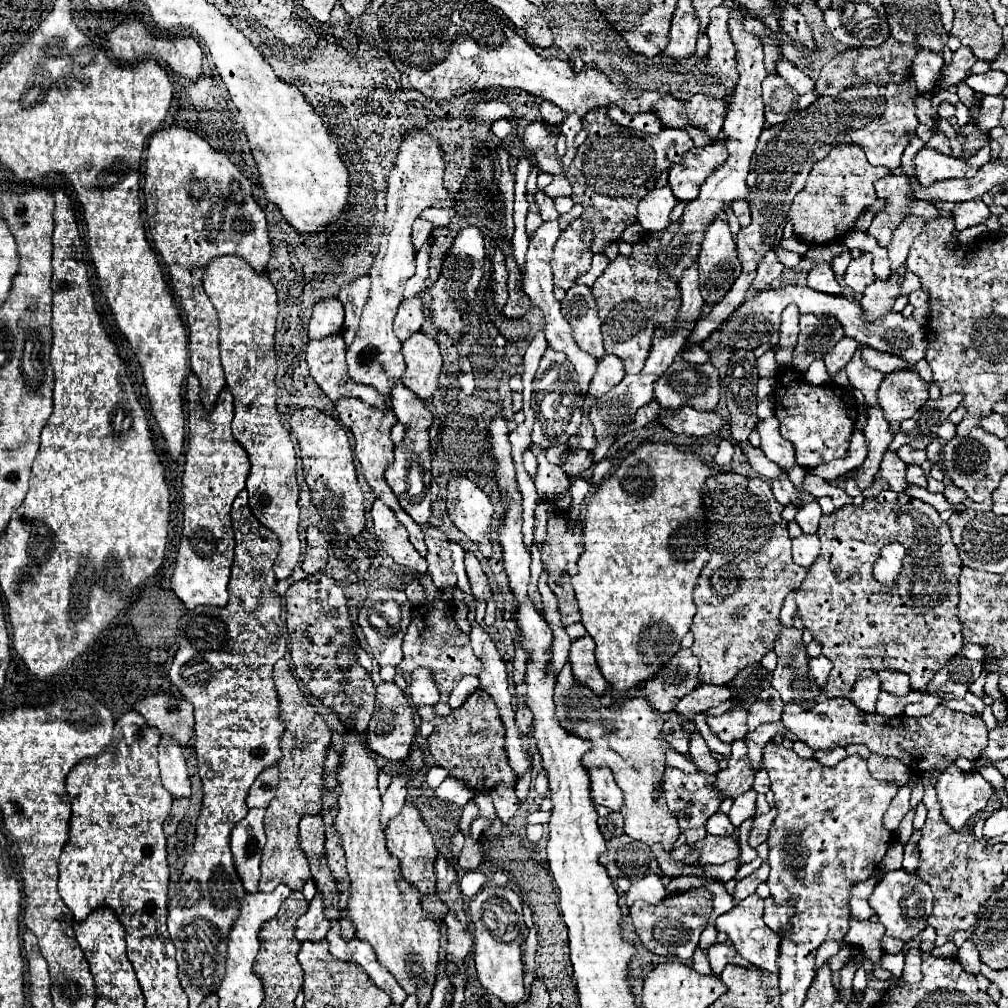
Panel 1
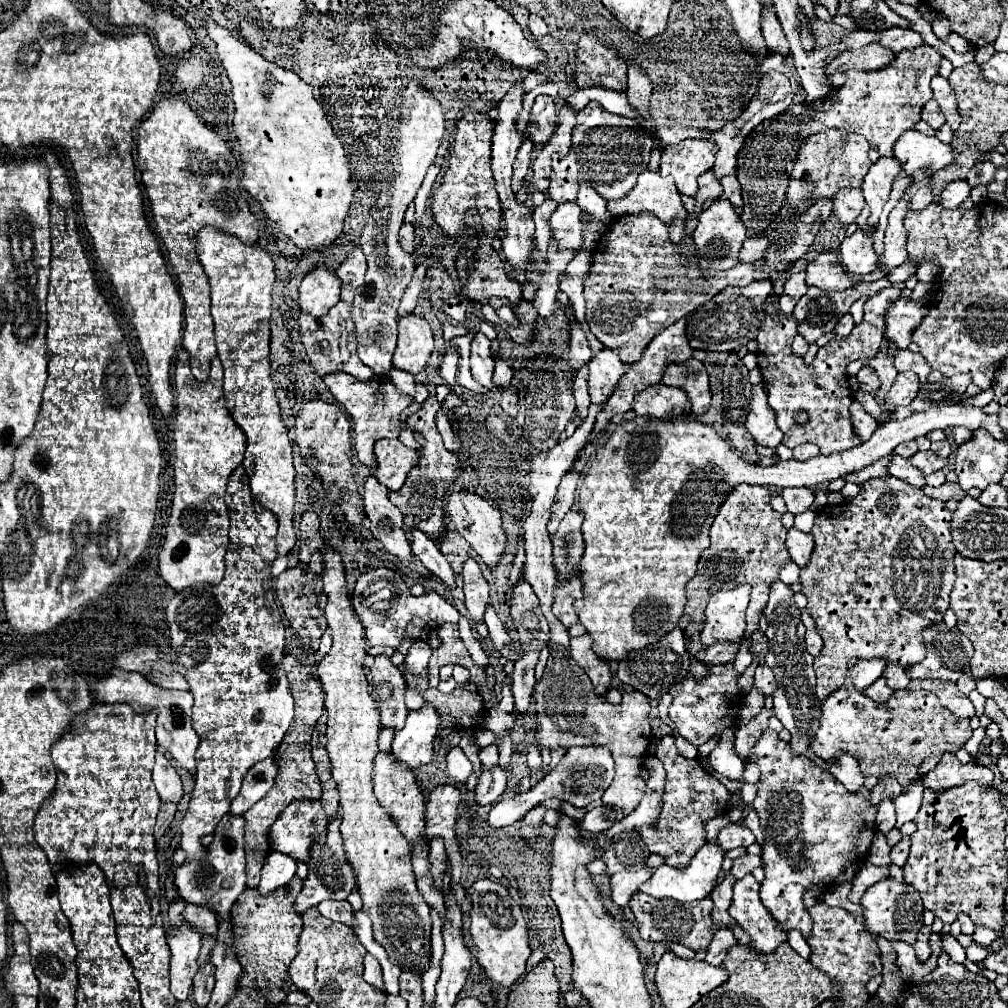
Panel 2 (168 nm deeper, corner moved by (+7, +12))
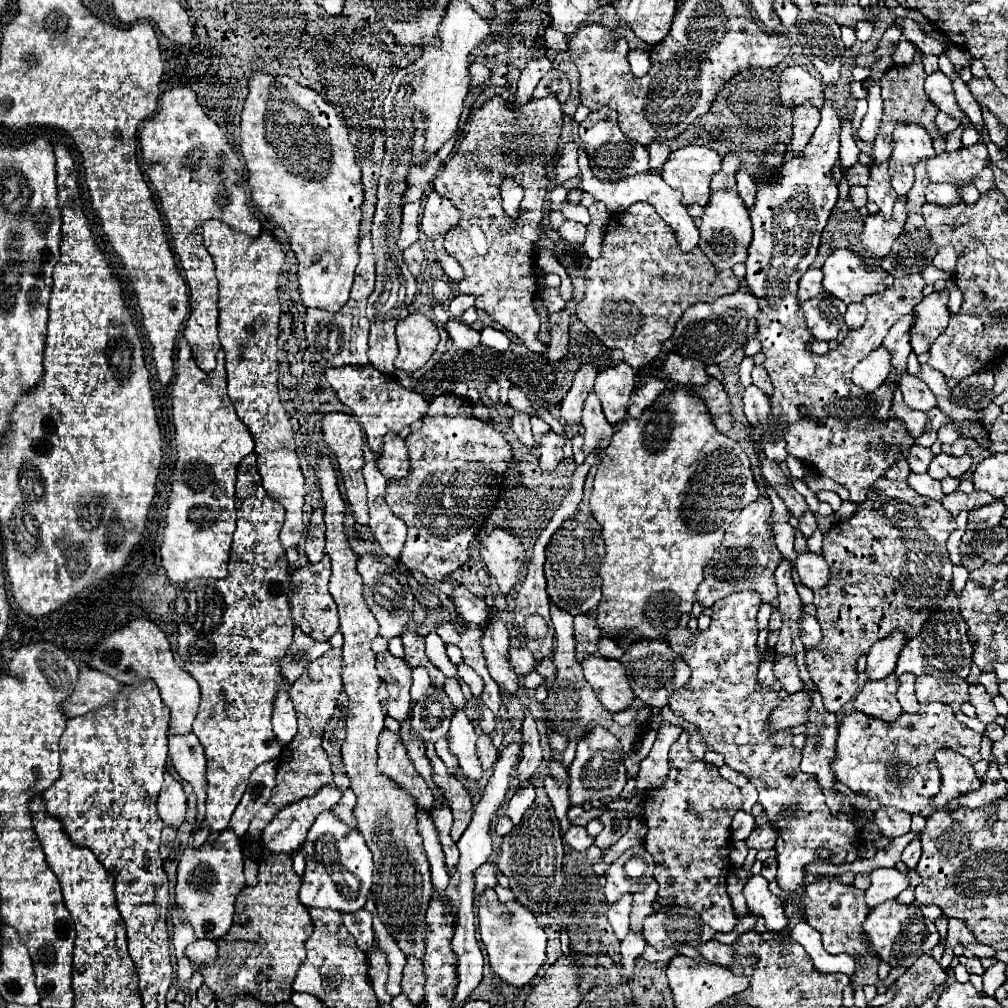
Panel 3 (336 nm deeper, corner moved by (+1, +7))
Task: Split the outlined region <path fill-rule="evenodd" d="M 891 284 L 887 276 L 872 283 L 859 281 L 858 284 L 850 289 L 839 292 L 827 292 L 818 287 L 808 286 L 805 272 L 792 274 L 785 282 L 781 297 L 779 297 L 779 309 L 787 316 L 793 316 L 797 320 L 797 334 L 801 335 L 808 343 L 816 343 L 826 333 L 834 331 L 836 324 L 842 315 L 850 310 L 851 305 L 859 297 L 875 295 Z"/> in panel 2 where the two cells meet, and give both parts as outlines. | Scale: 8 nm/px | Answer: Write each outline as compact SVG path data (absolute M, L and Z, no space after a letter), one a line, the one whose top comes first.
M805 272L792 274L785 282L781 297L779 297L779 309L787 316L791 316L796 302L806 295L809 289Z
M885 276L883 279L872 283L859 281L856 286L839 292L827 292L818 287L809 286L806 295L800 297L800 300L796 302L791 314L797 320L797 334L801 335L810 344L816 343L817 339L834 331L839 319L850 310L854 301L863 295L871 297L879 290L887 287L888 284L891 284L891 281L888 281L887 276Z

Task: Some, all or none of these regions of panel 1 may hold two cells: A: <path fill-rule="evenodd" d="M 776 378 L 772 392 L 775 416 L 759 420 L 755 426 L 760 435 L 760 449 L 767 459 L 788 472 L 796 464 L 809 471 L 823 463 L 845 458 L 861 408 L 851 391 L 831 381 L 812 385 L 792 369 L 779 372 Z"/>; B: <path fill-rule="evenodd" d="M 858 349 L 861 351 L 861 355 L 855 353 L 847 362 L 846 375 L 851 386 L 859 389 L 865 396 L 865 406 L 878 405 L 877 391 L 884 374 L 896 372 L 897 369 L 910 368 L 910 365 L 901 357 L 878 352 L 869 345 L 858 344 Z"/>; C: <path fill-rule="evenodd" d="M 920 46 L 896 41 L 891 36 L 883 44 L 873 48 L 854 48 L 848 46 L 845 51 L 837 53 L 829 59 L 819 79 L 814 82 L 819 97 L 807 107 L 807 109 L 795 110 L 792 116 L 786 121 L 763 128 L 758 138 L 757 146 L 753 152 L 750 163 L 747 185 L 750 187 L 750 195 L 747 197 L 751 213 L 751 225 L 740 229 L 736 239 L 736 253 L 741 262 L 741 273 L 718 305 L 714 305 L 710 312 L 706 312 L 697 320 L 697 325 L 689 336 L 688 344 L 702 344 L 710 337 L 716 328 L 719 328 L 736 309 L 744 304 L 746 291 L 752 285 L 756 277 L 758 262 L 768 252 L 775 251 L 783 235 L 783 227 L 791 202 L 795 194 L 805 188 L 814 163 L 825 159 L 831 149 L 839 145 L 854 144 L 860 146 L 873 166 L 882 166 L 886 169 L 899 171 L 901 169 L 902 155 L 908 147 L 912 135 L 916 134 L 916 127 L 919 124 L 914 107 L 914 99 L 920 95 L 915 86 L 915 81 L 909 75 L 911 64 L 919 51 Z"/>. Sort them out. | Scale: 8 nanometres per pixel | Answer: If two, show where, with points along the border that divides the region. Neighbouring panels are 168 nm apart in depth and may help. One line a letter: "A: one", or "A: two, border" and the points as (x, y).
A: two, border (773, 416), (778, 420), (779, 432), (793, 445), (794, 457), (797, 463)
B: two, border (861, 354), (862, 359), (869, 366), (884, 373)
C: two, border (908, 73), (898, 83), (851, 85), (835, 95), (819, 96)

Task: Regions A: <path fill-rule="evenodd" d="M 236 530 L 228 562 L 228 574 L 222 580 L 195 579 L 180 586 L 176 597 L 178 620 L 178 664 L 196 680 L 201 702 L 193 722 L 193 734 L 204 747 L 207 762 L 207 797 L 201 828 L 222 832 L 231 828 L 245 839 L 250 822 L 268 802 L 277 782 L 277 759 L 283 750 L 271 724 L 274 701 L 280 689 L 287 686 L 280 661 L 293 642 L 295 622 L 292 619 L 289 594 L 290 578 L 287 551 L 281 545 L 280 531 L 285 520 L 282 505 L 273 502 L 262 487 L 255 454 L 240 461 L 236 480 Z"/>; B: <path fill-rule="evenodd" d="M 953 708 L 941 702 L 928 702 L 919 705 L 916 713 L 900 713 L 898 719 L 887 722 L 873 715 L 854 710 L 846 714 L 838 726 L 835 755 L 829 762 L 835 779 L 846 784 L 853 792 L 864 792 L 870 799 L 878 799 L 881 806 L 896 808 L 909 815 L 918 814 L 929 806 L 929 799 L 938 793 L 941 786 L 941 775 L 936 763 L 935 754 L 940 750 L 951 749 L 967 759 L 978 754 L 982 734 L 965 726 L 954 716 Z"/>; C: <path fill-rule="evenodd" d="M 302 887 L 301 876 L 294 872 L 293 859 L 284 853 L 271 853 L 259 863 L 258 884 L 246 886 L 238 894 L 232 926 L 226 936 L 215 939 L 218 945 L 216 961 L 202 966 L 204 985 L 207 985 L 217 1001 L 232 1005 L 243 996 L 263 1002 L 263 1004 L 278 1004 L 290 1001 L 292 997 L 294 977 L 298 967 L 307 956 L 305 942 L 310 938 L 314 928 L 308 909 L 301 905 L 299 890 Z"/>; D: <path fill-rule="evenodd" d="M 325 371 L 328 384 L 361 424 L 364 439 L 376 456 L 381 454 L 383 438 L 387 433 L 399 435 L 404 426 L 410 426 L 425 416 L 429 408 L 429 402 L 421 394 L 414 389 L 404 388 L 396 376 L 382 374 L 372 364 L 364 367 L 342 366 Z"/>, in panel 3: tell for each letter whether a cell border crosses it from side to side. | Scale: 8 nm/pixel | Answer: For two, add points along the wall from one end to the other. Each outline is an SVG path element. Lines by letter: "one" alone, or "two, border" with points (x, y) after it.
A: two, border (276, 761), (264, 761), (249, 774), (245, 790), (231, 814), (229, 827)
B: one
C: one
D: one

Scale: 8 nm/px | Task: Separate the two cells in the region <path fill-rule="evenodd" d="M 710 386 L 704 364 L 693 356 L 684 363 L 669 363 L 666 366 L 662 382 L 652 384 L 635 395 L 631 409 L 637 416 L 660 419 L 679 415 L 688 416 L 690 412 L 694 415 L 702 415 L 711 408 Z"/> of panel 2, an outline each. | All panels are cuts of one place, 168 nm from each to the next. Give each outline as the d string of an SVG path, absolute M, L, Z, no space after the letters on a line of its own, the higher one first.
M691 357L684 363L669 363L662 383L682 389L688 396L691 412L702 415L711 408L711 385L704 364Z
M655 383L635 395L631 409L637 416L664 419L691 412L688 396L682 389L669 387L664 383Z

